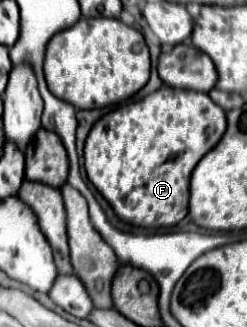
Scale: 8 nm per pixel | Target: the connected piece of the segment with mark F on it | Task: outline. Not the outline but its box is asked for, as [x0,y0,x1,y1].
[85,85,226,227]

